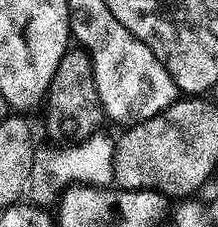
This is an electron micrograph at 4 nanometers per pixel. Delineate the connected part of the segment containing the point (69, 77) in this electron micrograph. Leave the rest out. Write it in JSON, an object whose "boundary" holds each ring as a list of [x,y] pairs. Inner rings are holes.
{"boundary":[[[72,47],[63,55],[61,62],[57,62],[57,70],[47,87],[46,108],[43,124],[47,127],[48,138],[56,140],[56,145],[79,144],[82,140],[88,140],[94,132],[100,131],[102,124],[99,123],[104,123],[105,120],[103,107],[97,94],[97,82],[91,59],[82,48]]]}

